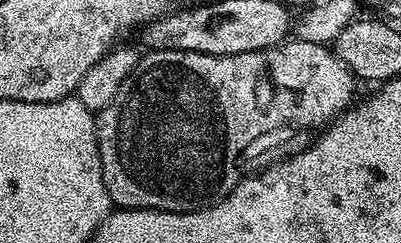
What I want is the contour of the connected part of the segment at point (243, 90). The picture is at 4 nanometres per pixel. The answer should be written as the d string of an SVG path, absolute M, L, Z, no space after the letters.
M297 38L287 39L275 48L265 48L255 52L245 52L235 56L213 56L199 52L152 52L147 51L139 59L137 66L128 74L128 78L120 86L118 97L107 108L97 113L98 149L100 150L100 166L104 174L104 186L110 195L111 205L118 208L151 208L165 212L194 212L197 208L208 208L211 204L219 204L227 199L238 187L238 159L257 142L261 136L282 128L285 124L295 124L298 128L306 128L313 120L329 122L339 113L347 111L355 103L354 84L356 77L352 75L338 55L325 44L304 42Z

